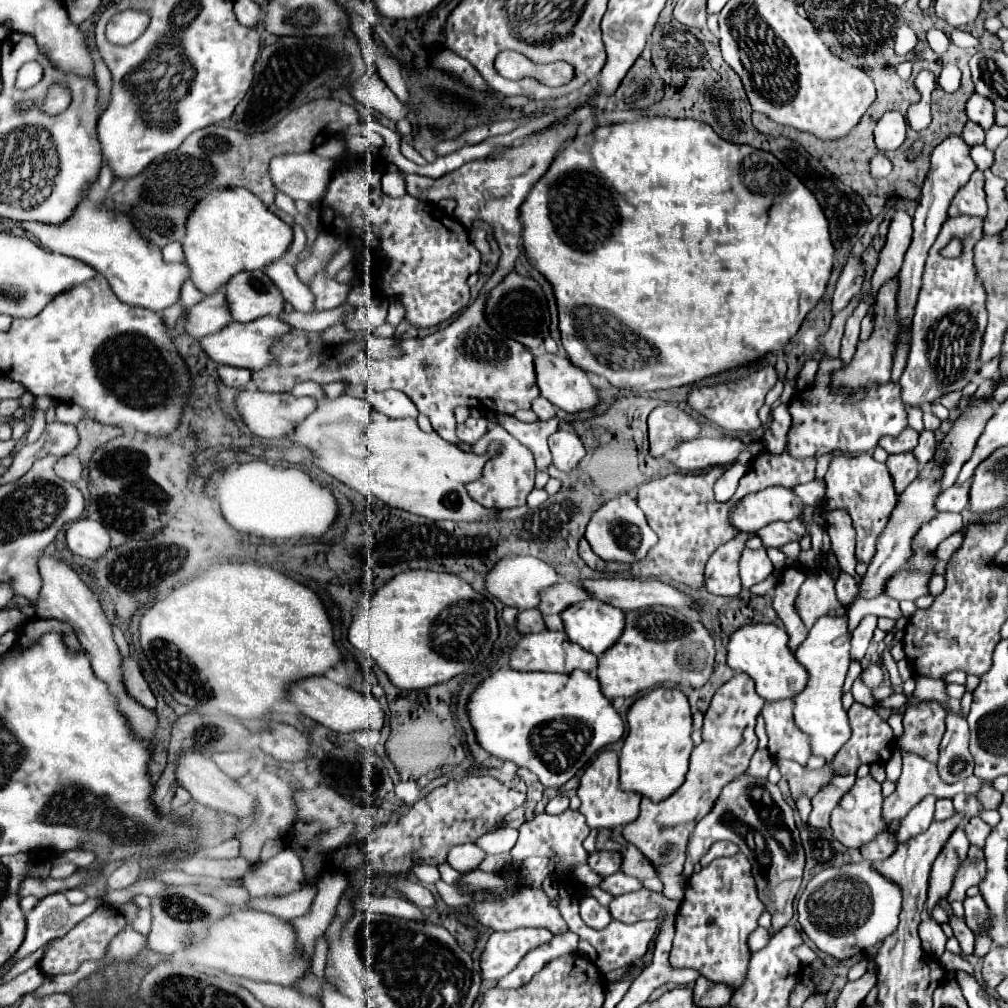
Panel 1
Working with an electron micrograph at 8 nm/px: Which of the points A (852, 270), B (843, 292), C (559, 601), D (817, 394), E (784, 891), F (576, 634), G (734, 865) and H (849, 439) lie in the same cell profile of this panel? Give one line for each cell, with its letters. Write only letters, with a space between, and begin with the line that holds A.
A B
C
D H
E
F
G

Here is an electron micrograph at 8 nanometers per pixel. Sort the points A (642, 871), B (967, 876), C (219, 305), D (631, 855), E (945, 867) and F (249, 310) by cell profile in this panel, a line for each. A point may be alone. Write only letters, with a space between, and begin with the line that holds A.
A D
B
C
E
F

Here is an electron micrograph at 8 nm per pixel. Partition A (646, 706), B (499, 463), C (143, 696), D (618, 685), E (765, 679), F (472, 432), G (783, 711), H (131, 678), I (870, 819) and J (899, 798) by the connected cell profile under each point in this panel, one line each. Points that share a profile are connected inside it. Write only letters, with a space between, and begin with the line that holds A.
A
B
C H
D
E
F
G
I
J

